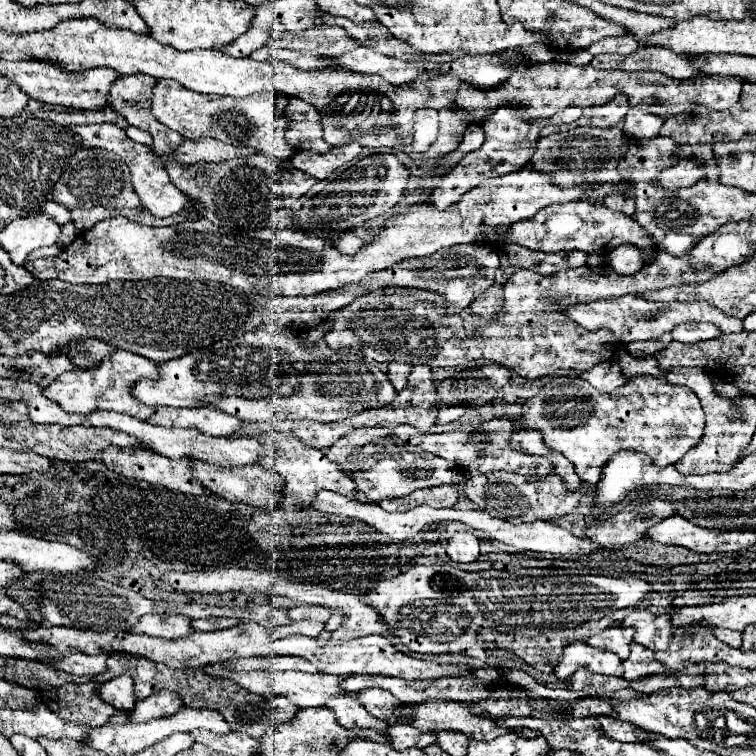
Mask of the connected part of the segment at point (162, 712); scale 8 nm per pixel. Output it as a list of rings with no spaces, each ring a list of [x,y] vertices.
[[[158,691],[136,703],[130,715],[130,721],[142,723],[158,717],[168,717],[168,715],[174,715],[180,707],[182,707],[182,701],[172,691]]]

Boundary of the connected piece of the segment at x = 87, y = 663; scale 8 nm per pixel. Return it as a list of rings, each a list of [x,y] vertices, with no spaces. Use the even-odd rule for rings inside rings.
[[[68,655],[68,659],[58,659],[52,667],[62,669],[72,675],[90,675],[96,677],[106,671],[108,655]]]

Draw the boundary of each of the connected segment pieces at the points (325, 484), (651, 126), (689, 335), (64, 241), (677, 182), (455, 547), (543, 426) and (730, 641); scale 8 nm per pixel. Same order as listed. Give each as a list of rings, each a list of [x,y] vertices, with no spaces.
[[[266,431],[266,433],[260,433],[256,435],[264,445],[274,445],[276,449],[276,455],[274,457],[266,457],[262,461],[262,465],[266,469],[272,469],[272,471],[278,471],[284,479],[286,479],[286,495],[294,497],[298,503],[302,505],[312,505],[316,501],[316,493],[318,491],[334,491],[334,493],[340,493],[344,497],[350,497],[354,499],[358,495],[358,489],[356,489],[356,483],[346,475],[342,473],[340,469],[336,469],[336,463],[332,463],[322,451],[318,449],[310,449],[306,447],[302,441],[298,439],[290,439],[290,437],[284,437],[282,433],[278,431]]]
[[[630,107],[630,111],[624,117],[624,133],[632,139],[650,139],[656,137],[656,131],[660,131],[662,123],[664,121],[660,117]]]
[[[684,323],[672,329],[672,339],[680,343],[698,343],[720,335],[710,323]]]
[[[74,223],[62,225],[62,235],[60,235],[60,239],[58,239],[58,245],[60,245],[60,247],[66,247],[68,243],[72,243],[72,239],[76,239],[76,235],[78,235],[78,231],[76,231]]]
[[[680,159],[674,167],[664,169],[662,173],[654,175],[652,181],[658,187],[676,191],[676,189],[682,189],[682,187],[692,187],[704,177],[706,177],[706,173],[704,173],[704,169],[702,169],[702,165],[698,161],[694,161],[694,159]]]
[[[460,531],[448,541],[446,553],[454,563],[476,561],[480,555],[480,541],[470,531]]]
[[[636,375],[614,393],[600,393],[578,377],[552,377],[538,397],[522,405],[522,419],[514,423],[536,427],[544,435],[544,443],[576,467],[582,481],[596,485],[604,465],[618,451],[646,453],[658,467],[676,465],[700,443],[704,411],[688,387],[670,385],[666,379],[652,379],[652,375]]]
[[[716,629],[712,631],[714,637],[722,643],[726,643],[728,647],[734,647],[734,649],[740,649],[742,647],[742,635],[738,631],[724,631],[724,629]]]

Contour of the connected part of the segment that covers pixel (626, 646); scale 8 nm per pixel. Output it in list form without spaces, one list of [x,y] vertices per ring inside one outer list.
[[[610,627],[600,631],[598,635],[590,637],[586,643],[590,647],[598,647],[598,649],[606,649],[616,653],[622,661],[628,659],[630,655],[630,643],[634,639],[634,629],[626,629],[626,627]]]

